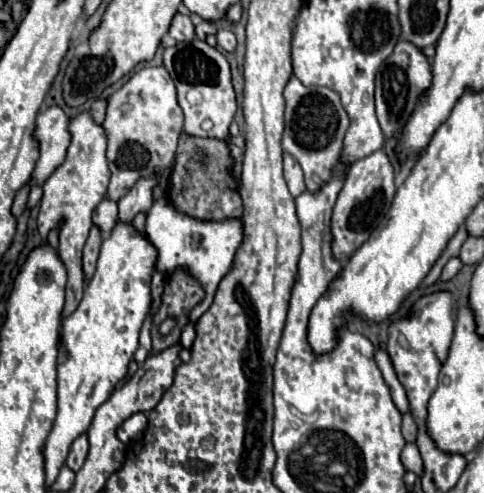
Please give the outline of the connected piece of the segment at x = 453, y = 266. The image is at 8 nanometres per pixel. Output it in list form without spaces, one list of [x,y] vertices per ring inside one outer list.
[[[458,257],[450,259],[450,261],[446,263],[446,267],[444,267],[444,271],[442,271],[440,281],[450,281],[454,275],[458,275],[458,271],[460,271],[460,269],[462,269],[462,261],[460,261]]]

